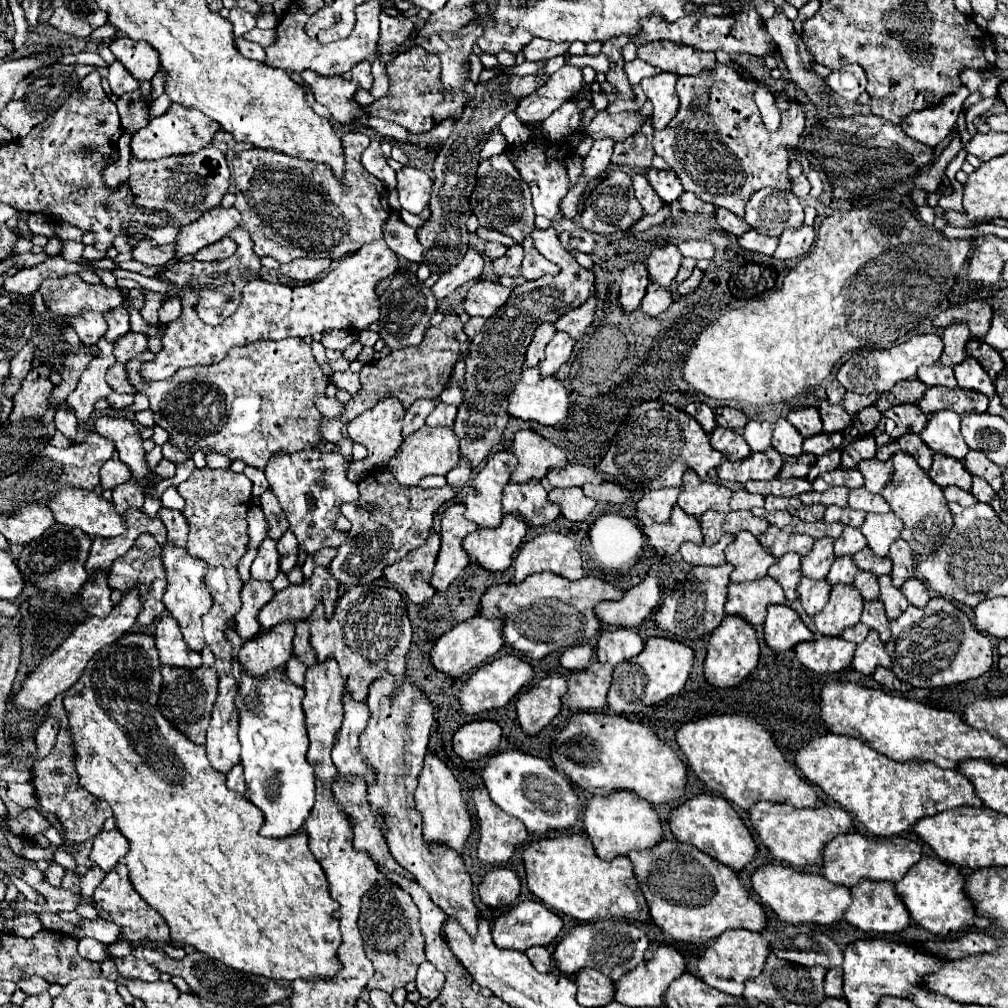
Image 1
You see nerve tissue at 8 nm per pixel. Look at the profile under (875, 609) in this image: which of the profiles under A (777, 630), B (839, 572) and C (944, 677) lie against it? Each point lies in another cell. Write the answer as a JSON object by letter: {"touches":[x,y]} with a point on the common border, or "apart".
{"A":"apart","B":"apart","C":{"touches":[890,634]}}

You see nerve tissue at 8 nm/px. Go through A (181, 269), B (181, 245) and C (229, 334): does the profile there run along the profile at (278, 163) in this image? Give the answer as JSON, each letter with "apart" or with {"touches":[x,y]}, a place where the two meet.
{"A":{"touches":[253,246]},"B":{"touches":[239,214]},"C":{"touches":[360,247]}}

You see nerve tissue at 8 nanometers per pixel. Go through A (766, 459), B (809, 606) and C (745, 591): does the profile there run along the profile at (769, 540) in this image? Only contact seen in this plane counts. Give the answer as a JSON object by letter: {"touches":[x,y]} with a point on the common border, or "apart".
{"A":"apart","B":"apart","C":"apart"}

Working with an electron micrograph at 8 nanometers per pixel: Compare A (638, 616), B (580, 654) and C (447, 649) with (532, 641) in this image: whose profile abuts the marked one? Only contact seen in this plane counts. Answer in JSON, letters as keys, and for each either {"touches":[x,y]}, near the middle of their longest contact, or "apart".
{"A":{"touches":[599,603]},"B":{"touches":[575,645]},"C":{"touches":[502,624]}}

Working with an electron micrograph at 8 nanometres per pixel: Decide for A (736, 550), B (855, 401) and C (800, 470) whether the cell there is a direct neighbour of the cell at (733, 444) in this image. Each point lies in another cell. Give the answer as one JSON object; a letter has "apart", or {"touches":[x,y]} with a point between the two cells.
{"A":"apart","B":"apart","C":"apart"}

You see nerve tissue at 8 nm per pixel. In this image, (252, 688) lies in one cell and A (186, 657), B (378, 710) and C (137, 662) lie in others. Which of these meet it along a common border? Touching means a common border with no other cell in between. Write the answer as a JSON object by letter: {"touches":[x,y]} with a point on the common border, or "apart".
{"A":"apart","B":"apart","C":{"touches":[263,821]}}

